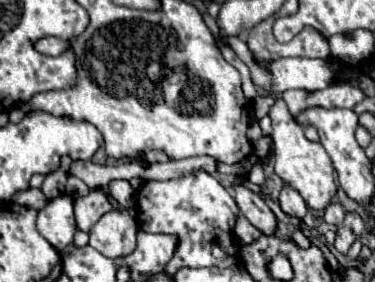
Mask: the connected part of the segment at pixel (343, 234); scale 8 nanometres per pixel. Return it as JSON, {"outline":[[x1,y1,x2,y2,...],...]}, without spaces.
{"outline":[[341,226,335,234,337,234,337,238,335,238,335,248,337,248,337,252,341,252,341,254,345,254,345,252,349,250,349,246,357,240,355,234,351,234,351,230,347,230,345,226]]}

